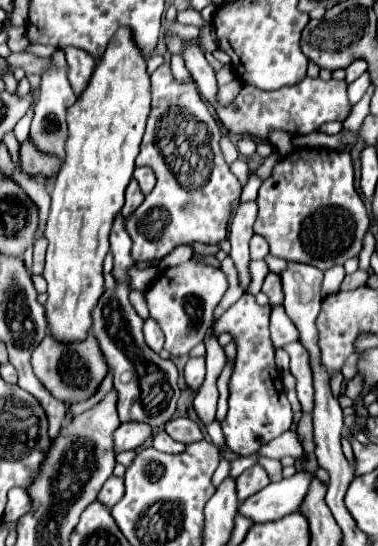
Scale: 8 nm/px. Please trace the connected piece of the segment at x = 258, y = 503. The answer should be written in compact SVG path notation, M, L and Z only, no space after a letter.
M301 470L287 480L283 478L279 482L271 482L261 492L239 504L239 512L257 524L279 520L291 512L297 512L309 492L313 476L313 472Z

